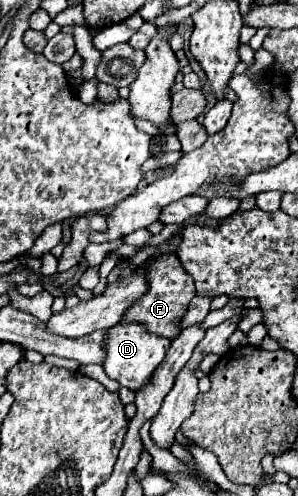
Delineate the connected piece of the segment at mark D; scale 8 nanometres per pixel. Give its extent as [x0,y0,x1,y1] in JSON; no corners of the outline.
[105,324,171,390]

